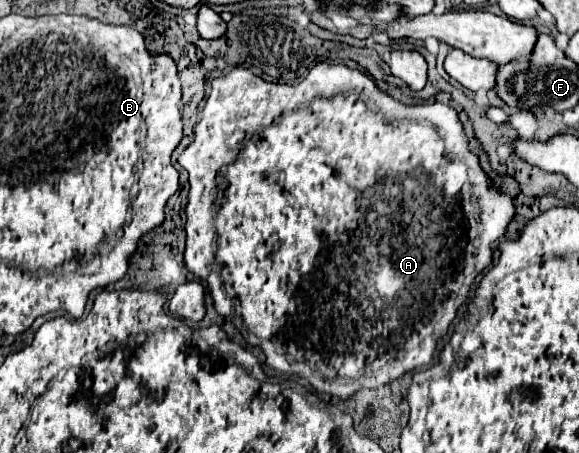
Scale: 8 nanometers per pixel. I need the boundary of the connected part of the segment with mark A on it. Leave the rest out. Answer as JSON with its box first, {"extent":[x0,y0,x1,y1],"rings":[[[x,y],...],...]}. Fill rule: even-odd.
{"extent":[178,62,516,400],"rings":[[[318,62],[310,70],[310,74],[298,84],[266,82],[260,76],[254,76],[248,68],[234,66],[224,78],[212,80],[210,88],[212,90],[202,110],[202,118],[194,128],[194,140],[178,156],[178,164],[188,172],[188,182],[190,182],[188,204],[184,210],[186,212],[184,264],[188,272],[208,282],[206,290],[214,300],[216,312],[240,324],[245,338],[250,334],[252,338],[258,340],[258,346],[265,354],[269,368],[285,374],[290,373],[291,362],[298,364],[296,372],[306,376],[317,392],[336,396],[340,400],[348,400],[358,390],[384,386],[410,370],[428,366],[434,358],[438,340],[448,332],[448,326],[454,320],[460,304],[466,302],[472,282],[484,268],[492,264],[492,242],[496,242],[500,236],[506,234],[508,224],[514,220],[514,214],[516,214],[514,198],[508,192],[504,192],[500,186],[494,186],[494,182],[482,170],[480,158],[474,152],[470,152],[468,138],[466,138],[458,112],[440,102],[404,106],[390,94],[382,92],[376,86],[376,82],[368,78],[366,74],[362,74],[360,70],[352,70],[344,64],[326,64],[326,62]],[[192,160],[202,160],[202,164],[206,164],[206,170],[204,166],[194,166]],[[222,168],[226,168],[226,174],[224,174],[226,188],[224,188],[224,198],[220,200],[222,204],[218,206],[214,216],[212,206],[216,200],[216,184],[220,182],[218,178],[222,174],[218,170]],[[488,240],[490,240],[490,250],[480,252],[480,260],[476,266],[476,256],[478,256],[476,242],[488,242]],[[380,270],[382,270],[382,296],[378,292],[378,282],[376,282]]]}

